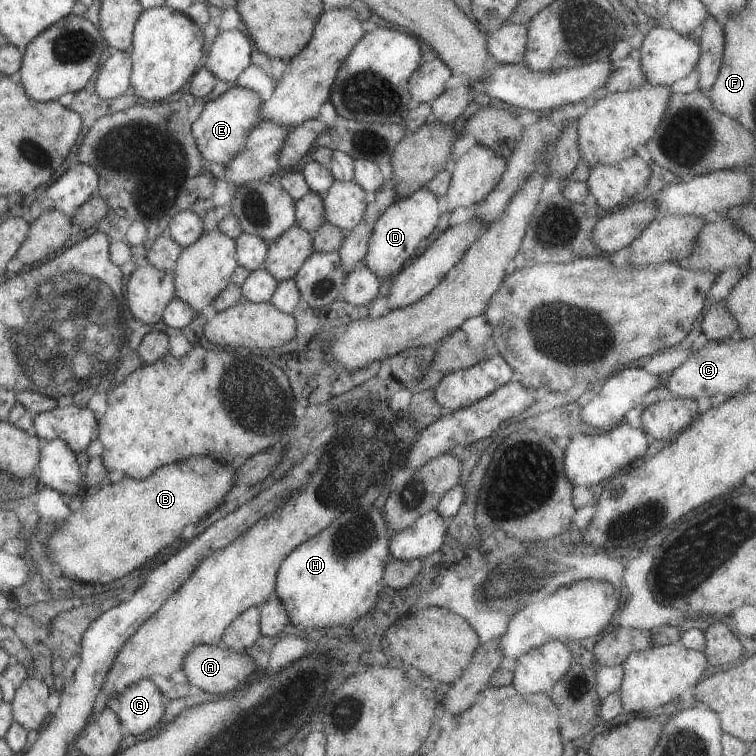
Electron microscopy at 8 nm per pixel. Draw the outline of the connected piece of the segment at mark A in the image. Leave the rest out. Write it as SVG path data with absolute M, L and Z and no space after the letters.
M197 645L193 646L185 658L183 658L183 672L191 686L197 686L199 690L227 694L235 690L239 684L245 682L245 678L257 668L257 664L247 656L245 652L233 652L233 650L222 649L218 645Z

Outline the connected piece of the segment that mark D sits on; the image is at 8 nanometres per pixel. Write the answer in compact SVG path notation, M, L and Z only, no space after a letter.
M440 170L413 194L395 199L393 204L377 217L367 243L366 253L361 260L361 264L365 265L369 272L373 272L378 279L383 280L395 276L414 257L421 240L425 240L436 228L439 218L437 197L445 194L449 188L449 179L450 171Z

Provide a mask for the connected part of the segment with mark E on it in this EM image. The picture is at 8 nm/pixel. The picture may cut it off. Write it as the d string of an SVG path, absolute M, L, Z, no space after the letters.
M233 85L217 98L206 102L199 116L191 122L191 136L197 140L197 148L201 158L209 163L227 164L233 156L237 156L247 140L247 134L260 123L259 106L263 96L258 91Z

